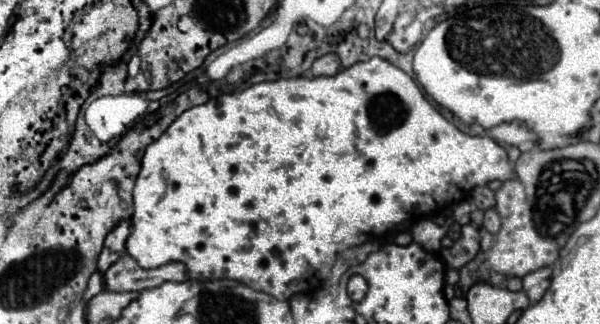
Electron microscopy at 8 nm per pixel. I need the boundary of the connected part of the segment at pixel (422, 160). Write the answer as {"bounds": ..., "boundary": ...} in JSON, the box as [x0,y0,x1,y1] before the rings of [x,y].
{"bounds":[127,58,517,300],"boundary":[[[371,58],[367,62],[359,62],[359,64],[353,64],[351,68],[343,68],[339,70],[335,76],[329,76],[329,78],[287,78],[287,80],[275,80],[275,82],[261,82],[261,84],[255,84],[243,92],[233,92],[233,94],[223,94],[219,98],[211,98],[209,102],[201,104],[201,106],[193,106],[189,110],[185,110],[171,126],[169,130],[165,130],[161,134],[159,140],[155,140],[153,144],[147,146],[145,150],[145,156],[143,156],[143,162],[141,162],[141,172],[137,176],[137,182],[135,182],[135,190],[133,190],[133,218],[131,218],[131,236],[127,238],[127,254],[133,256],[141,268],[157,268],[157,266],[163,266],[165,262],[185,262],[187,270],[189,270],[189,278],[191,280],[217,280],[217,278],[231,278],[231,280],[237,280],[237,282],[243,282],[247,284],[249,288],[253,290],[261,290],[265,294],[273,294],[273,298],[285,298],[285,300],[291,300],[297,292],[303,292],[303,290],[313,290],[313,288],[319,288],[321,282],[325,282],[325,278],[329,276],[331,272],[331,264],[335,262],[335,256],[341,252],[341,244],[351,248],[351,246],[359,246],[359,244],[365,244],[365,242],[371,242],[371,234],[375,238],[379,236],[385,236],[387,232],[401,232],[401,230],[409,230],[411,222],[419,220],[419,216],[429,216],[429,214],[435,214],[441,206],[449,206],[451,200],[457,202],[457,200],[463,200],[473,188],[477,186],[487,186],[491,180],[513,180],[517,178],[515,174],[515,166],[513,162],[509,160],[507,152],[503,146],[499,146],[493,138],[489,136],[469,136],[469,134],[463,134],[457,126],[453,126],[449,120],[445,120],[441,116],[441,112],[423,96],[421,88],[413,82],[413,78],[409,74],[405,74],[401,68],[393,66],[391,62],[383,60],[383,58]]]}

